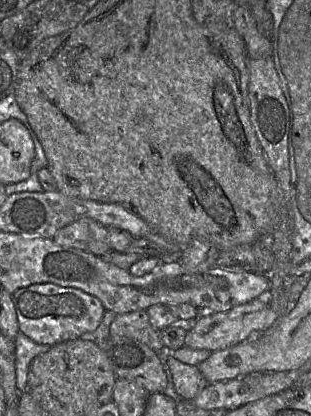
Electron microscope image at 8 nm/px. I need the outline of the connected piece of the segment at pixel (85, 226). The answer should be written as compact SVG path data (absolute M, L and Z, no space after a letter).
M82 218L61 228L52 238L55 243L78 248L97 256L111 251L107 227L90 218Z

